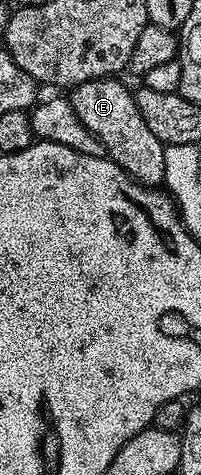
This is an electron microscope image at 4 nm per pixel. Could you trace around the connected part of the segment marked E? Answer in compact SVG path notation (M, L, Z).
M117 76L101 77L100 79L92 79L88 83L75 85L68 93L68 100L72 103L72 111L76 111L80 123L84 123L84 127L88 127L88 131L92 131L92 135L96 135L105 156L115 161L133 181L138 181L147 187L161 186L164 182L164 155L162 154L164 146L162 141L156 139L156 135L152 135L152 130L148 128L148 123L144 123L144 117L140 115L140 109L136 107L132 89L118 80L122 79Z

